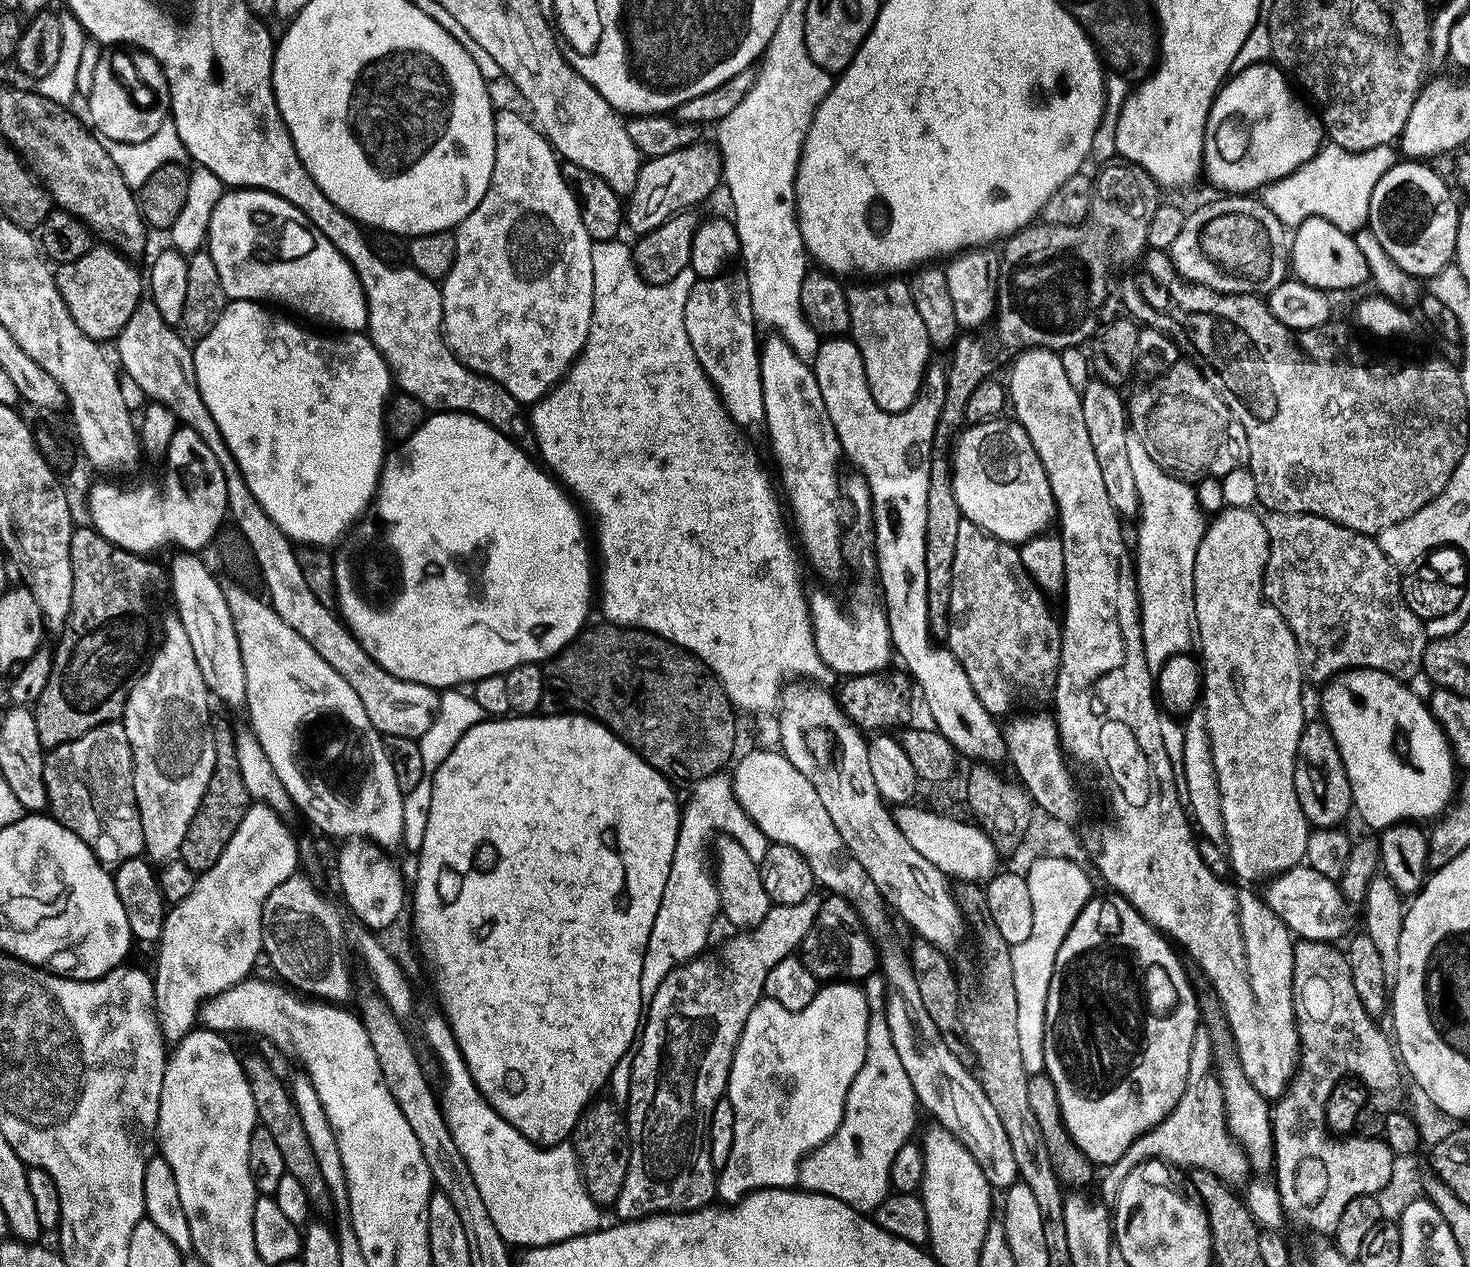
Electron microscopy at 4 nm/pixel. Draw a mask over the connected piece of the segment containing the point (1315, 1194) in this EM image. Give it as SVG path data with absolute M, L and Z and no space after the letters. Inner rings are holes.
M1312 942L1307 945L1308 949L1304 949L1304 946L1297 947L1296 958L1294 962L1294 1002L1296 1003L1296 1024L1300 1027L1300 1066L1295 1080L1292 1081L1288 1091L1285 1093L1283 1099L1277 1101L1277 1104L1273 1107L1273 1119L1272 1129L1273 1136L1275 1138L1275 1158L1276 1166L1274 1169L1274 1184L1277 1192L1280 1196L1280 1204L1283 1206L1285 1217L1287 1221L1291 1222L1304 1229L1310 1230L1316 1234L1322 1234L1333 1237L1337 1228L1344 1216L1346 1208L1356 1198L1364 1196L1379 1196L1380 1192L1392 1180L1394 1174L1394 1166L1397 1160L1397 1154L1393 1152L1390 1145L1388 1145L1383 1139L1379 1140L1367 1140L1366 1137L1360 1136L1361 1134L1352 1134L1347 1137L1346 1142L1338 1142L1332 1138L1329 1130L1327 1129L1328 1123L1330 1123L1330 1117L1328 1115L1328 1106L1330 1098L1333 1096L1334 1090L1339 1086L1341 1080L1345 1078L1355 1078L1364 1084L1365 1089L1369 1093L1375 1094L1375 1092L1392 1092L1400 1084L1400 1072L1402 1076L1402 1064L1398 1059L1397 1049L1394 1047L1393 1041L1379 1028L1377 1021L1370 1014L1366 1014L1366 1006L1362 1006L1362 998L1358 998L1358 990L1354 990L1354 974L1350 974L1350 966L1348 965L1348 957L1343 951L1340 952L1328 942ZM1307 980L1312 980L1312 989L1307 992L1308 984Z

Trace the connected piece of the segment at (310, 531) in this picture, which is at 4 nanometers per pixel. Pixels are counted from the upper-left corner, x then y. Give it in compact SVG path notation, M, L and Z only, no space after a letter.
M233 300L229 303L226 311L222 314L222 318L218 318L218 326L214 326L214 330L210 330L210 334L206 334L204 340L199 341L195 345L194 353L194 370L197 372L197 386L201 392L201 398L205 402L207 409L217 423L218 430L222 432L222 438L225 439L226 446L229 447L230 454L233 455L237 462L238 470L241 471L241 478L245 480L246 486L250 490L250 494L254 494L254 498L262 506L262 510L266 510L266 514L278 526L278 530L292 542L293 545L301 546L300 544L309 544L308 548L317 550L316 548L332 548L335 549L353 531L354 525L371 509L376 492L380 488L380 475L384 469L385 459L390 451L390 440L386 435L386 413L389 408L389 403L394 396L394 377L388 369L388 364L384 361L383 354L374 346L371 338L364 334L330 334L334 336L319 336L316 332L307 332L300 324L295 324L292 320L287 320L284 316L275 316L271 312L271 307L265 306L263 303L255 300L238 301Z

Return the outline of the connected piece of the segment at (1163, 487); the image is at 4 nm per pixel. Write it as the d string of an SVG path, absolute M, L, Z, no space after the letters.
M1135 434L1129 435L1128 445L1140 495L1140 541L1134 544L1134 567L1140 595L1142 642L1150 670L1159 674L1175 656L1191 655L1199 649L1194 568L1198 547L1206 534L1206 513L1200 506L1197 489L1189 481L1159 468Z

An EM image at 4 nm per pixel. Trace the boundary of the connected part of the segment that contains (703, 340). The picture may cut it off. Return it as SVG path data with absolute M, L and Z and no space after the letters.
M732 275L716 276L713 280L700 280L696 283L686 305L686 331L688 331L690 342L693 343L698 362L701 363L702 370L705 371L716 391L720 393L731 421L738 426L760 424L765 419L765 414L762 370L760 369L761 349L758 347L758 342L756 344L758 321L754 314L747 275Z

